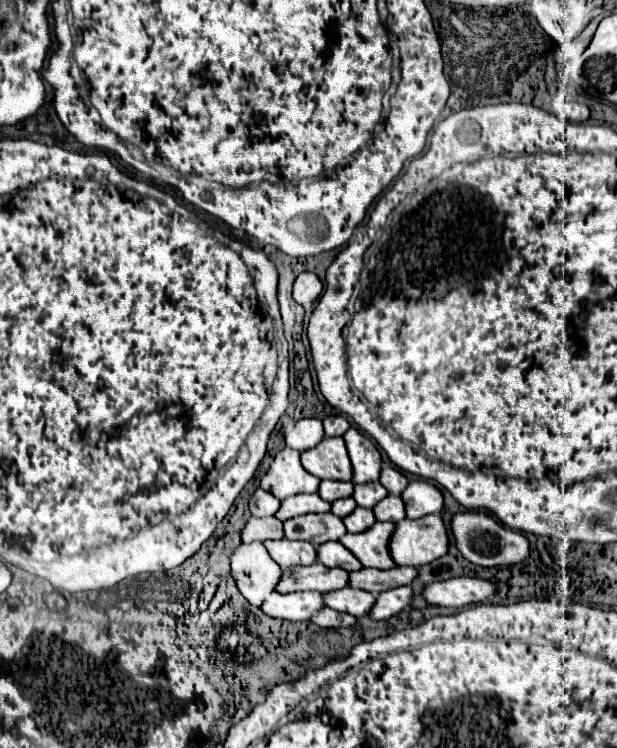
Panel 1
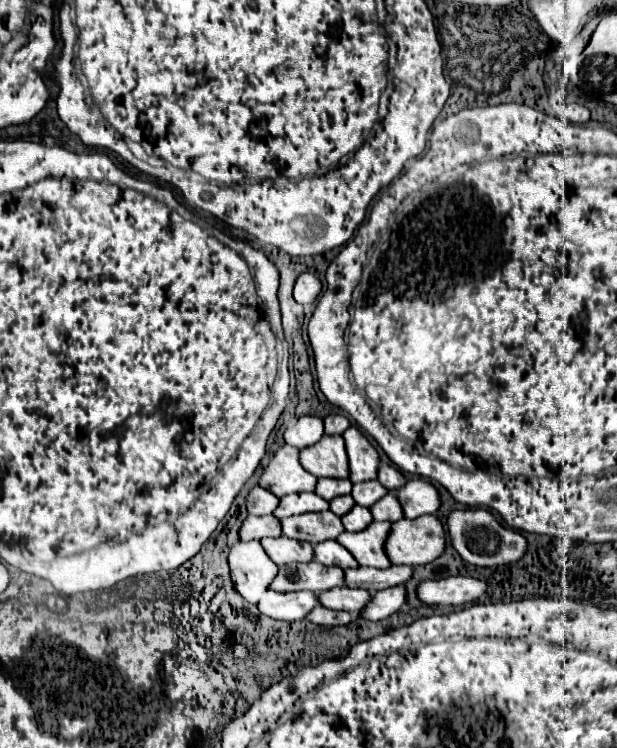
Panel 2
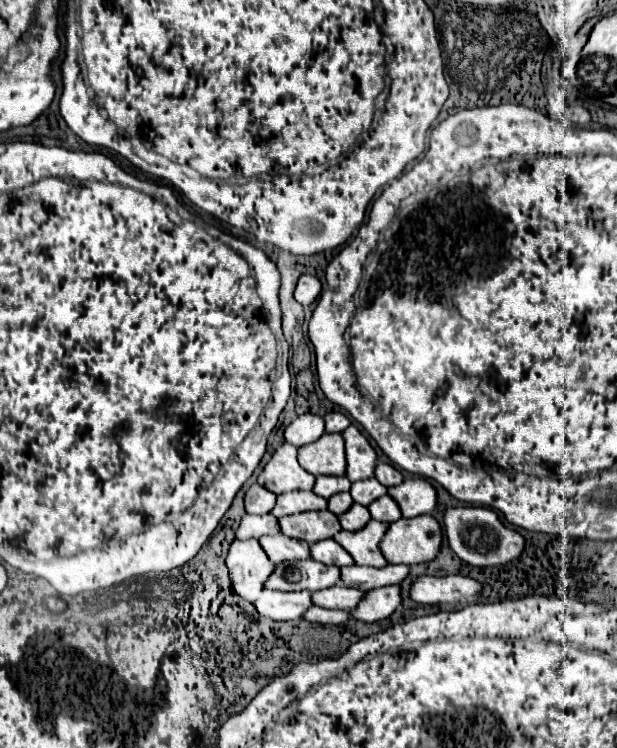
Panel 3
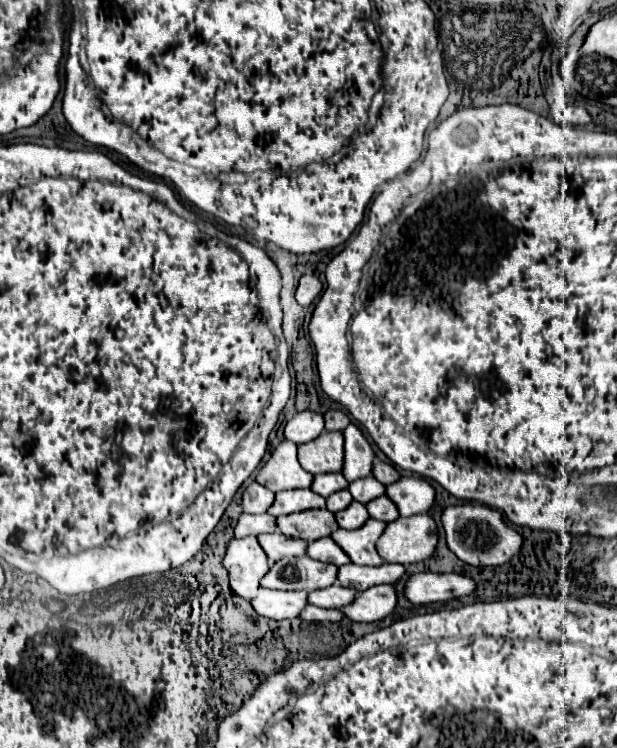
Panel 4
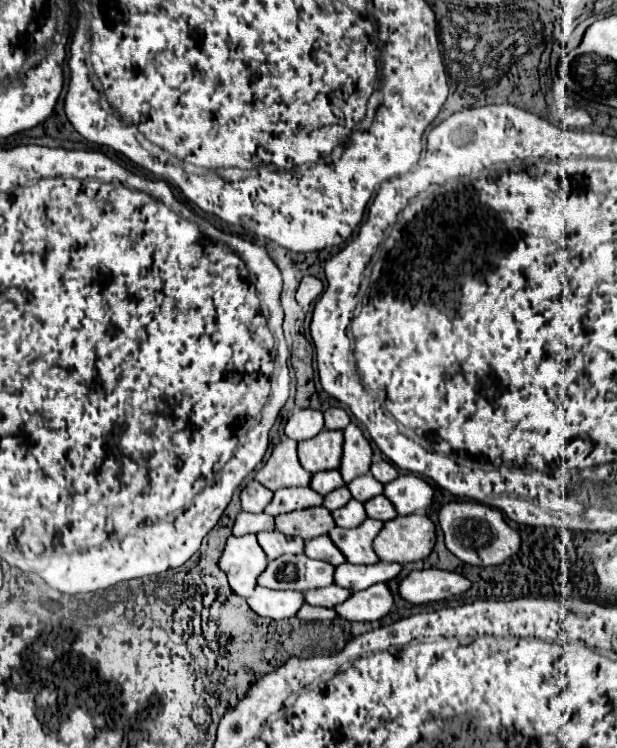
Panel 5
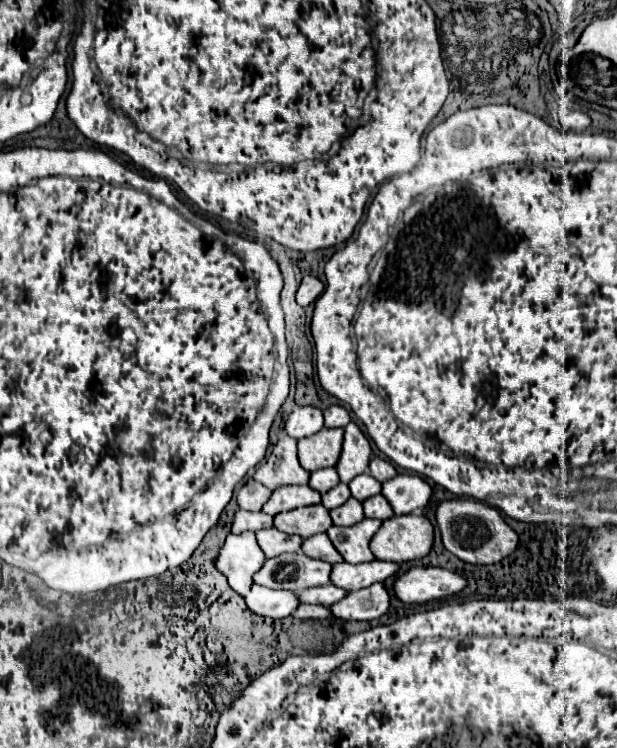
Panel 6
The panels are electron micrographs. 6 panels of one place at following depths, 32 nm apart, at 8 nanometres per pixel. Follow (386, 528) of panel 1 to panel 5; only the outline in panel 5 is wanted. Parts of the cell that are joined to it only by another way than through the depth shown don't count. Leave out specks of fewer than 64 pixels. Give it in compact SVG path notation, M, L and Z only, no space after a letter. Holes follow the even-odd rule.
M366 518L356 528L332 528L328 536L336 544L336 548L346 556L350 564L374 564L378 562L376 552L372 550L372 540L382 530L384 522Z

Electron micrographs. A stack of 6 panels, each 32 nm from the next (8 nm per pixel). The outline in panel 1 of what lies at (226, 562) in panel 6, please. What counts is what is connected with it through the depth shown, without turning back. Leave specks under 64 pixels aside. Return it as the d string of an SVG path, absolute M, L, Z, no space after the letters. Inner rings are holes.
M262 542L236 546L230 556L230 566L238 590L254 606L260 606L262 598L274 592L280 580L280 566L272 562Z

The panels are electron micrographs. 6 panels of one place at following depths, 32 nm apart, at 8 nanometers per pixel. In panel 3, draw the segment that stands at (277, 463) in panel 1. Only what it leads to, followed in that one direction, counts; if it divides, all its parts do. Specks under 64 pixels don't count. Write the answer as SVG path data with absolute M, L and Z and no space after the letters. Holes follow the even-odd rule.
M284 442L276 448L270 462L262 468L258 484L274 494L292 490L312 490L314 476L306 472L296 460L296 446Z

